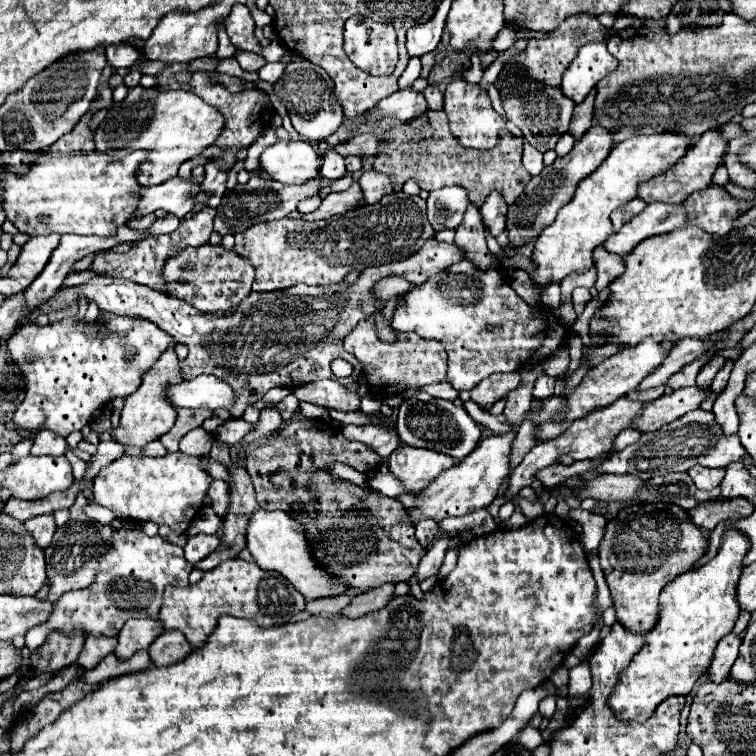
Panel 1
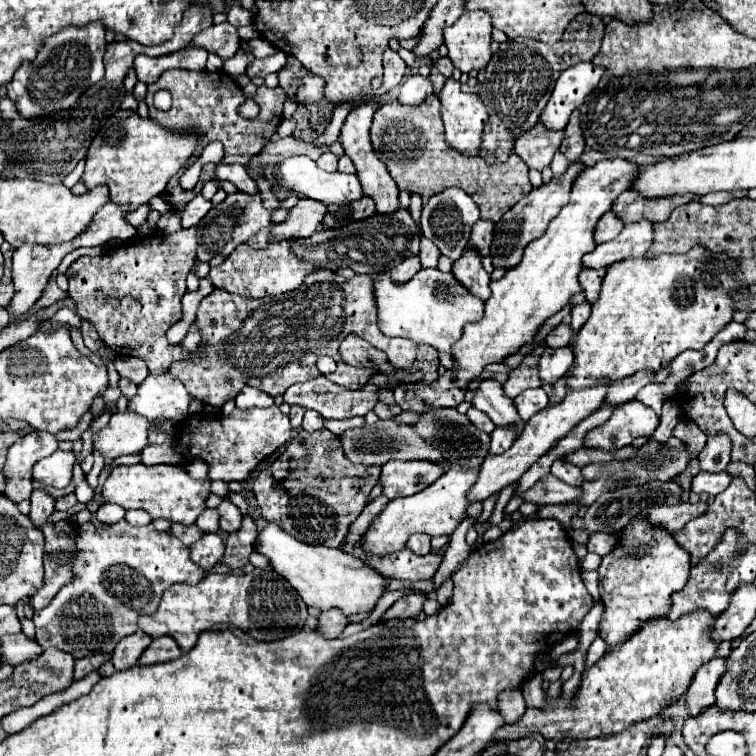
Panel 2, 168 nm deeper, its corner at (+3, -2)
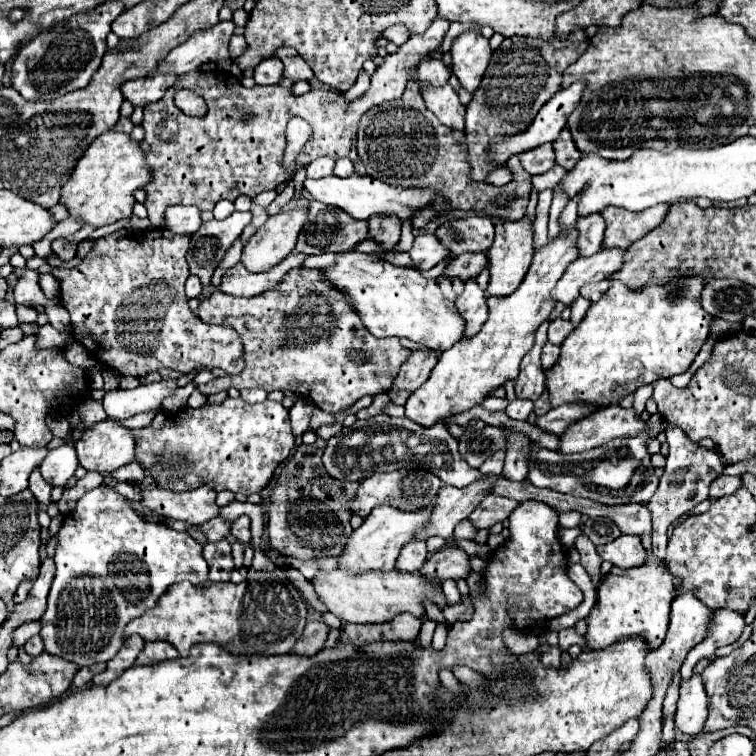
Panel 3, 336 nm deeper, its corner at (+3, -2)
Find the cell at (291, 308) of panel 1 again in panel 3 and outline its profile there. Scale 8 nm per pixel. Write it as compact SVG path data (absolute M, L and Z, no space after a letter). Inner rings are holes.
M293 268L289 270L283 280L265 290L259 296L253 298L237 298L229 296L223 292L215 292L209 300L203 300L199 304L197 316L207 322L207 324L221 324L221 326L231 326L239 332L239 336L245 342L245 370L237 376L225 376L225 378L215 378L207 384L199 384L199 392L203 394L217 394L217 392L227 392L229 388L263 388L265 392L273 390L291 390L301 398L307 398L309 402L315 402L325 412L339 412L343 408L353 406L359 398L365 394L375 396L381 392L389 392L393 380L397 378L397 372L401 364L409 358L411 350L403 348L399 338L397 340L381 340L369 334L367 328L361 326L361 320L351 312L351 306L343 294L339 294L335 288L331 288L327 294L315 292L315 286L331 286L321 270L307 270L307 268ZM351 352L363 352L367 358L365 360L353 360Z

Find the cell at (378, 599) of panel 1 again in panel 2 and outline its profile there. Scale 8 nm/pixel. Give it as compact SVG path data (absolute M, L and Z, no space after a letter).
M337 608L321 612L321 616L319 616L319 630L327 638L339 638L345 626L347 626L347 616Z

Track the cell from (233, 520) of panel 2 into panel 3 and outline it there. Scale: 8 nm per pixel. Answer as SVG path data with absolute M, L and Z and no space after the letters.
M241 516L233 522L233 528L231 528L231 534L239 540L239 542L245 542L249 544L251 542L251 530L249 530L249 524L251 520L247 516Z

